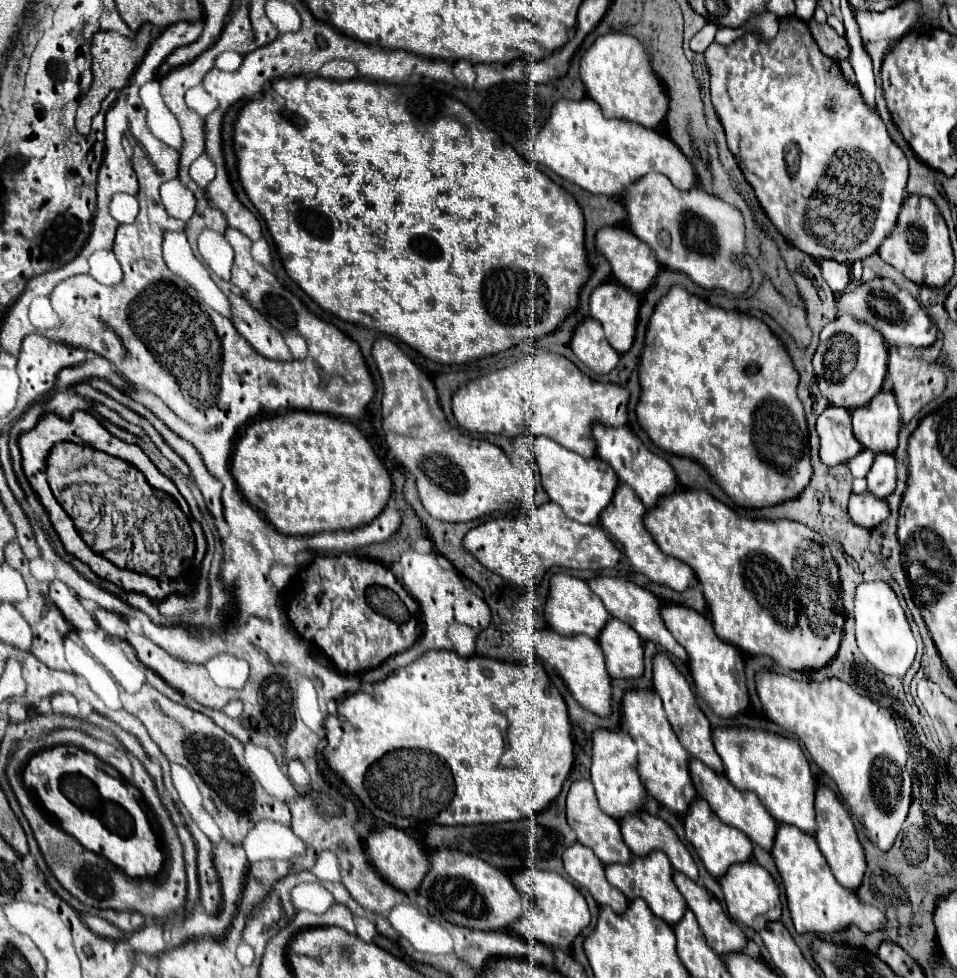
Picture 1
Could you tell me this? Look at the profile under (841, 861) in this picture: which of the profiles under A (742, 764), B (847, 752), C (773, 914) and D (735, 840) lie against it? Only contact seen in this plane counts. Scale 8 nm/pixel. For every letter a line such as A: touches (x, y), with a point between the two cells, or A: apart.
A: touches (814, 809)
B: touches (841, 799)
C: apart
D: apart

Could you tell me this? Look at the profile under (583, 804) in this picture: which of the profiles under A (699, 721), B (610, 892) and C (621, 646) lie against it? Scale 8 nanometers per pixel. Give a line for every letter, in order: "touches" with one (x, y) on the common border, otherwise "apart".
A: apart
B: touches (592, 851)
C: apart

